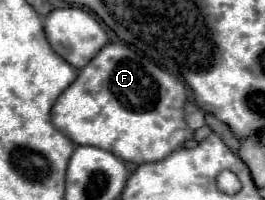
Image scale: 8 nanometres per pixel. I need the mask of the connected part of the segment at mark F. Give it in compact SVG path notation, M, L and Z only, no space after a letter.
M107 44L83 70L79 70L77 80L57 98L51 108L51 118L53 126L69 136L75 144L99 146L103 150L111 150L121 160L143 164L169 156L171 152L179 150L183 142L193 138L193 130L183 118L185 100L187 90L171 72L141 58L123 44Z

